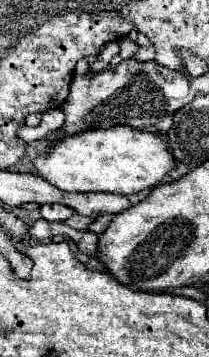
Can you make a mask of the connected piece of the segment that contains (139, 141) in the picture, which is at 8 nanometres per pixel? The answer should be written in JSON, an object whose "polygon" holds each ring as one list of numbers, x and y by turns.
{"polygon":[[114,126,64,138,52,146,46,156,38,156,34,166,38,176,64,192,112,192,130,196,160,184,164,176,176,168,176,160,160,134,134,130,130,126]]}

